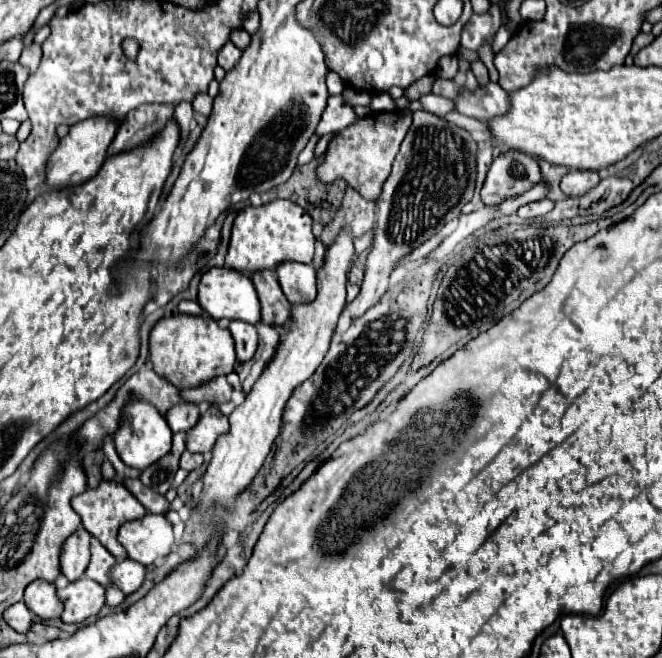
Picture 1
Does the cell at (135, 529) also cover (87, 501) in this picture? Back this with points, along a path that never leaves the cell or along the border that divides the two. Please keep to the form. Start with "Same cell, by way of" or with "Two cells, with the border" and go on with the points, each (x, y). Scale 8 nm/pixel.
Two cells, with the border (127, 557), (125, 549), (121, 547), (117, 539), (119, 529), (122, 527), (122, 524), (130, 522), (130, 520), (142, 518), (147, 513)

